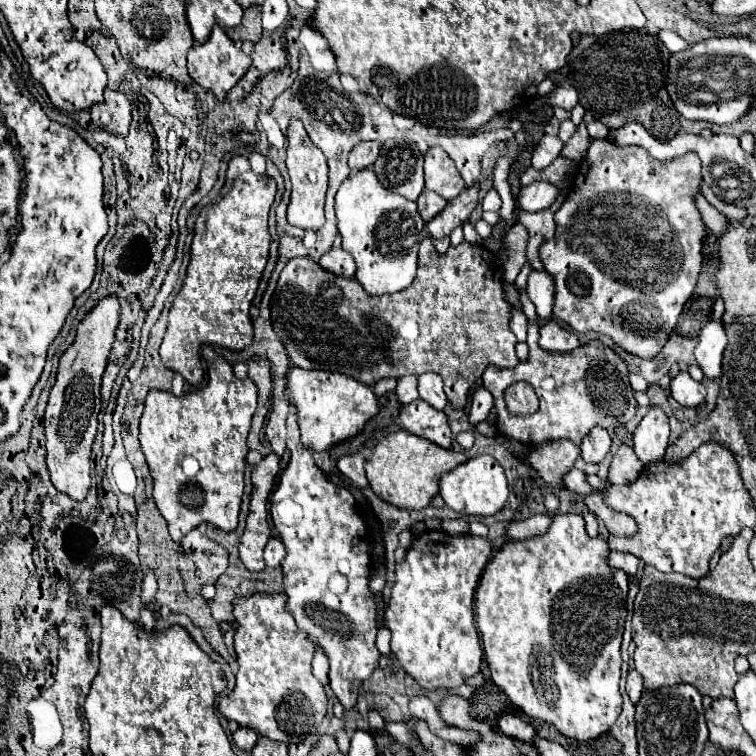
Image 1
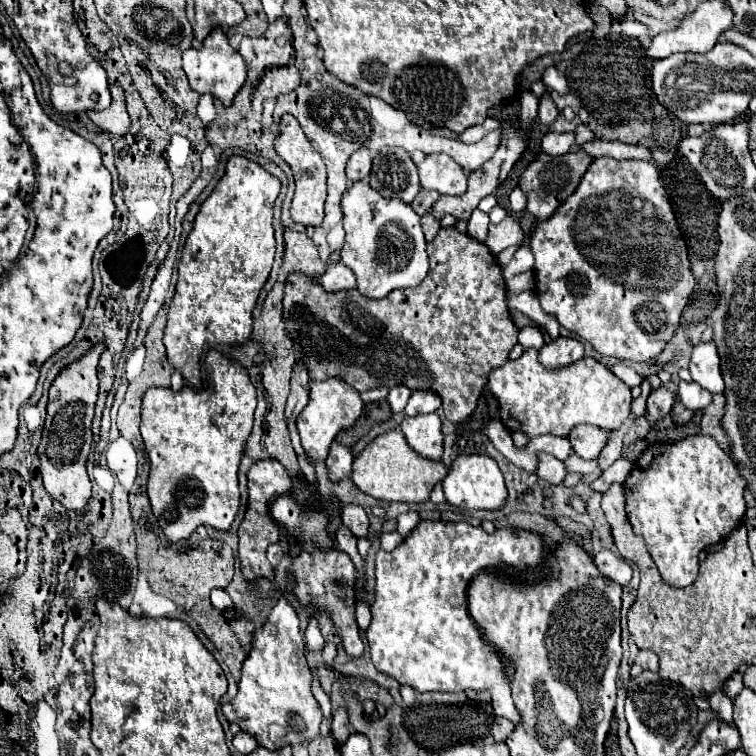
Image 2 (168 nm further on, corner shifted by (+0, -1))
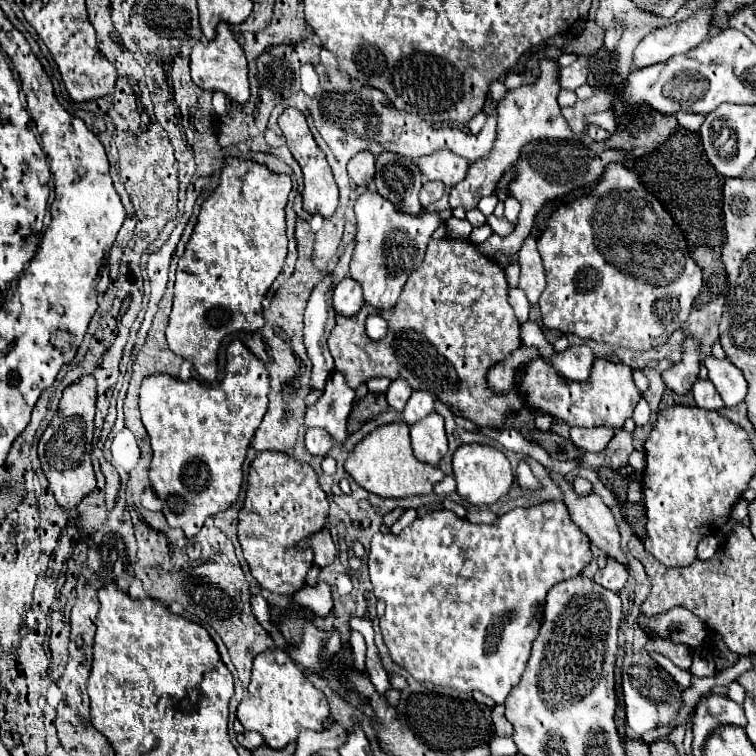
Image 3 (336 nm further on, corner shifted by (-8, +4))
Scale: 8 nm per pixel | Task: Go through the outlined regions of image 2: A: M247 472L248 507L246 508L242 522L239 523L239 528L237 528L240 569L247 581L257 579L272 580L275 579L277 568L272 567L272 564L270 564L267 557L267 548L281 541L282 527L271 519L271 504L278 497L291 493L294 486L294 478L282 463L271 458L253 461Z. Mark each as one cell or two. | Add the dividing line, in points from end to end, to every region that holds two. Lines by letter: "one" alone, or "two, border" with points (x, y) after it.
A: one

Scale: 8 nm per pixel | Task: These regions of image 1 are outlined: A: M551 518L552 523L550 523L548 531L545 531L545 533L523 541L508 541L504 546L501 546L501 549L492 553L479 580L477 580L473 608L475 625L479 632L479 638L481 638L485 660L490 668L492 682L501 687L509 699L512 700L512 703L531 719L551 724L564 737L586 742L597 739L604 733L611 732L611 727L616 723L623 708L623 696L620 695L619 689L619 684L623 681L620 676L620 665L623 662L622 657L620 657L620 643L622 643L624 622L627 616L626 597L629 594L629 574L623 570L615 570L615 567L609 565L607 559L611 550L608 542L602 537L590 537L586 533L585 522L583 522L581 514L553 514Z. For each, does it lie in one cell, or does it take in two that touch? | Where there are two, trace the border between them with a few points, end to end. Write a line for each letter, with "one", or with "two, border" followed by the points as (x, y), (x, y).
A: one

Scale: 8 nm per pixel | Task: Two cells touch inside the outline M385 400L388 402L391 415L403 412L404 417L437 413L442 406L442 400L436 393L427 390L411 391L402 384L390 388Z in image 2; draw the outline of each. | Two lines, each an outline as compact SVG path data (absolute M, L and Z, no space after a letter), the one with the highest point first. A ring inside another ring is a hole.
M402 384L389 389L385 400L388 402L391 415L404 411L406 404L408 404L408 399L410 399L410 395L412 395L412 391Z
M413 390L403 414L404 417L412 417L418 414L437 413L441 406L442 400L436 393L427 390Z

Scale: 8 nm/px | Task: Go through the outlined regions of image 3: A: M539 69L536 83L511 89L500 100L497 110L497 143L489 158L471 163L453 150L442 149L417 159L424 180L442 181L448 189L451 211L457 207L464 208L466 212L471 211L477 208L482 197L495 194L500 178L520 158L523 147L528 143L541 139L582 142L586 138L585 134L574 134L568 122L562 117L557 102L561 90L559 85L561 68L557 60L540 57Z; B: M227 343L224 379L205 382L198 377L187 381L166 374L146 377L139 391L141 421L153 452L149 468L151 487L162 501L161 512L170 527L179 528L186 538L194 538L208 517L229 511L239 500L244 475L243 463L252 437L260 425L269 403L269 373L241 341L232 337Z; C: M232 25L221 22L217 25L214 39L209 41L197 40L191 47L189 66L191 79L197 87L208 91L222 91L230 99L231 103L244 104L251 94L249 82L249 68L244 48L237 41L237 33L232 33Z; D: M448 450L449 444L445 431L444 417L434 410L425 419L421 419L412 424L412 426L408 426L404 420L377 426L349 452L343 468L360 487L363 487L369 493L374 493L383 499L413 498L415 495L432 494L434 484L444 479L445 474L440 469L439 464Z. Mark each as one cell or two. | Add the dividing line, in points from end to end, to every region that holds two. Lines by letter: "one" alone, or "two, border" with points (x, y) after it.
A: two, border (471, 163), (464, 178), (448, 189)
B: one
C: one
D: two, border (409, 426), (408, 434), (413, 454), (423, 462), (438, 465)

